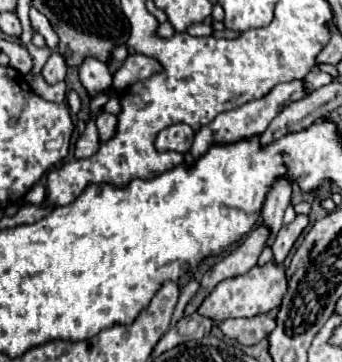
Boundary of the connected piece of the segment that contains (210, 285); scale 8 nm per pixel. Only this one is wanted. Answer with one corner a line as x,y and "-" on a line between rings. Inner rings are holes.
257,226
255,230
251,230
223,260
219,260
215,266
211,266
203,278
201,278
201,288
199,292
193,296
193,300
187,304
185,308
185,316
191,316
193,312
197,312
197,308
201,306
201,302
207,298
207,294
225,278
233,278
239,274
247,274
255,264
257,258
261,254
261,250
265,248
267,240
269,240
271,232
267,226

